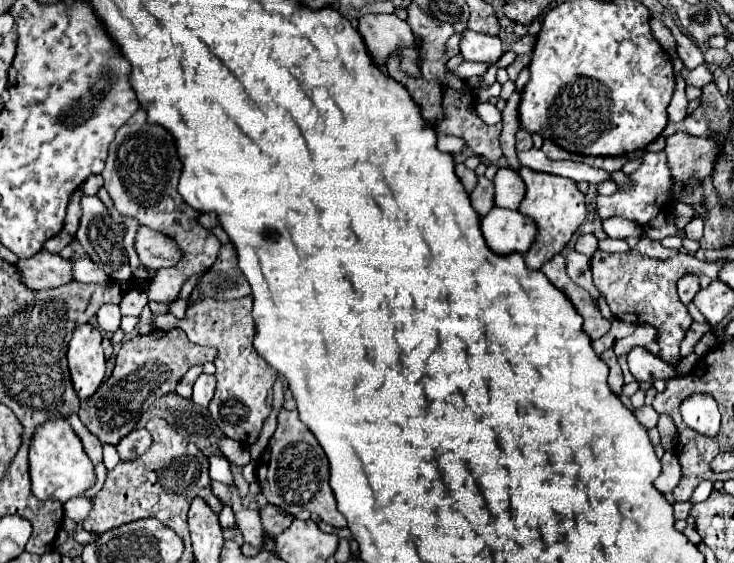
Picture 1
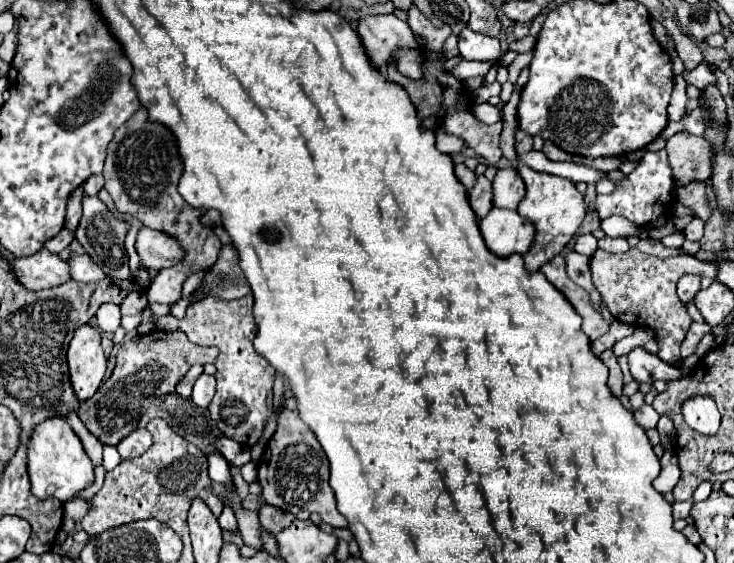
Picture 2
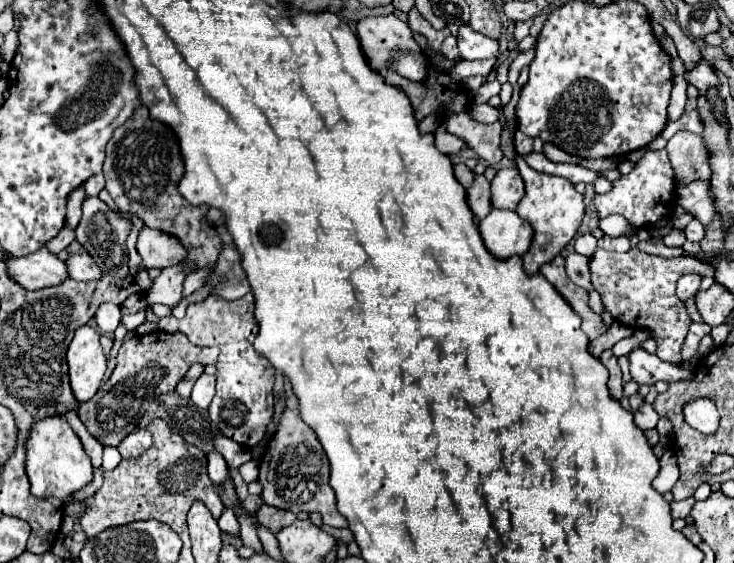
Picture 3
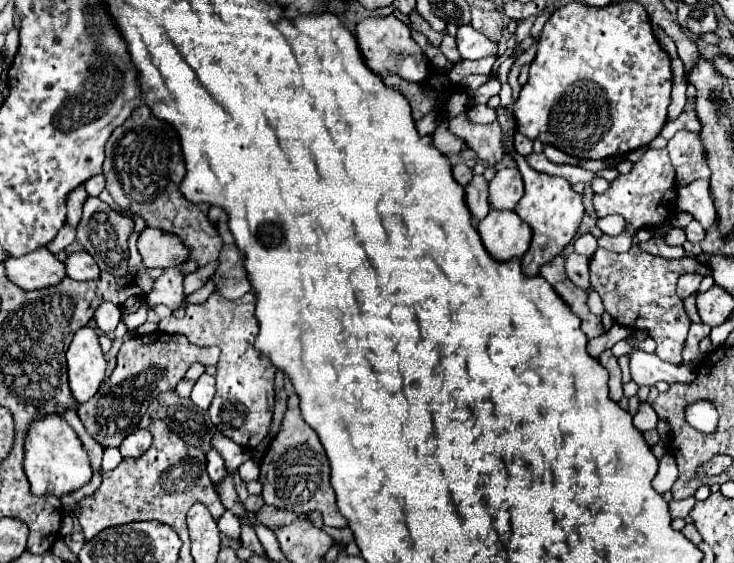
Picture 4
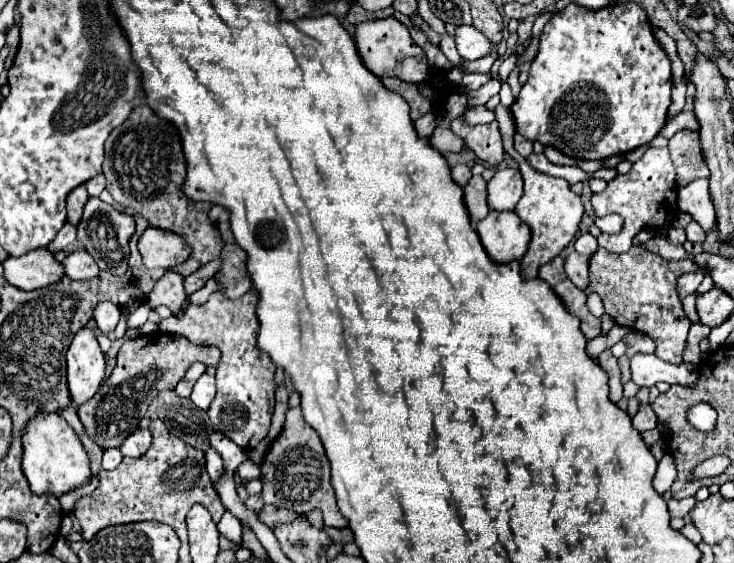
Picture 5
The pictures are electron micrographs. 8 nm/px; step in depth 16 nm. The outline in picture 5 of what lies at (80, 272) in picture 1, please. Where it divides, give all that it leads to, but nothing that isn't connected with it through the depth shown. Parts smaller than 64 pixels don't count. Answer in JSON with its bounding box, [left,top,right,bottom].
[62,250,98,280]

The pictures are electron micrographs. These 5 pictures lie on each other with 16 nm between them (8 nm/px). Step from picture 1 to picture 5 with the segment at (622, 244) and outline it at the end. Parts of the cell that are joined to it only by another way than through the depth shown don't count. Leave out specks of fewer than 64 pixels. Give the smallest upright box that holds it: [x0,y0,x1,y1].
[590,148,676,252]

